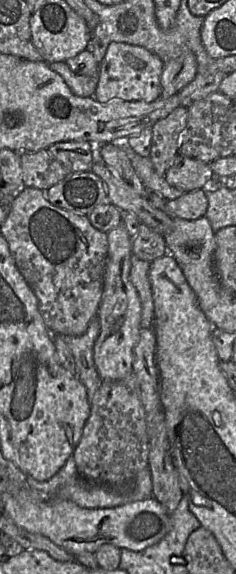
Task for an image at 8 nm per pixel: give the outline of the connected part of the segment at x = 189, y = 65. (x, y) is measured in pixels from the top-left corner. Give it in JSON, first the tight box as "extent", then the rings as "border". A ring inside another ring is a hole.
{"extent":[159,51,198,98],"border":[[[191,51],[182,53],[177,58],[164,62],[161,74],[162,92],[159,98],[168,98],[177,94],[197,75],[198,65]]]}

